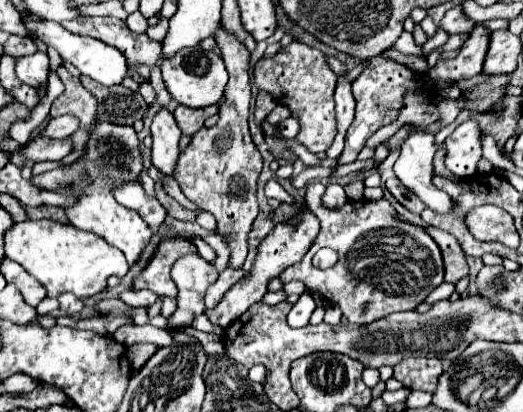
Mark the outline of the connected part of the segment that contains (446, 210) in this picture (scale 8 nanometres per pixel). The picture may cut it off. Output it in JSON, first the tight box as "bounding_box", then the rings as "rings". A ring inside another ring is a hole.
{"bounding_box":[394,128,456,214],"rings":[[[422,128],[414,130],[400,148],[400,158],[394,164],[396,178],[414,192],[430,210],[436,214],[452,214],[456,210],[456,202],[432,184],[432,158],[436,152],[434,136],[424,134]]]}

